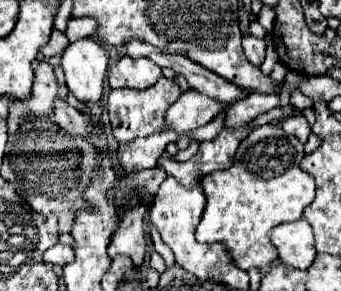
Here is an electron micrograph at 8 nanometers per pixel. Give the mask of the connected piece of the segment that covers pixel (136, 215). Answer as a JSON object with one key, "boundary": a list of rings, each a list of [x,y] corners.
{"boundary":[[[133,207],[133,211],[121,211],[119,215],[119,231],[113,235],[113,243],[109,245],[109,259],[115,259],[117,255],[127,255],[135,267],[141,267],[145,257],[145,225],[143,225],[143,207]]]}

